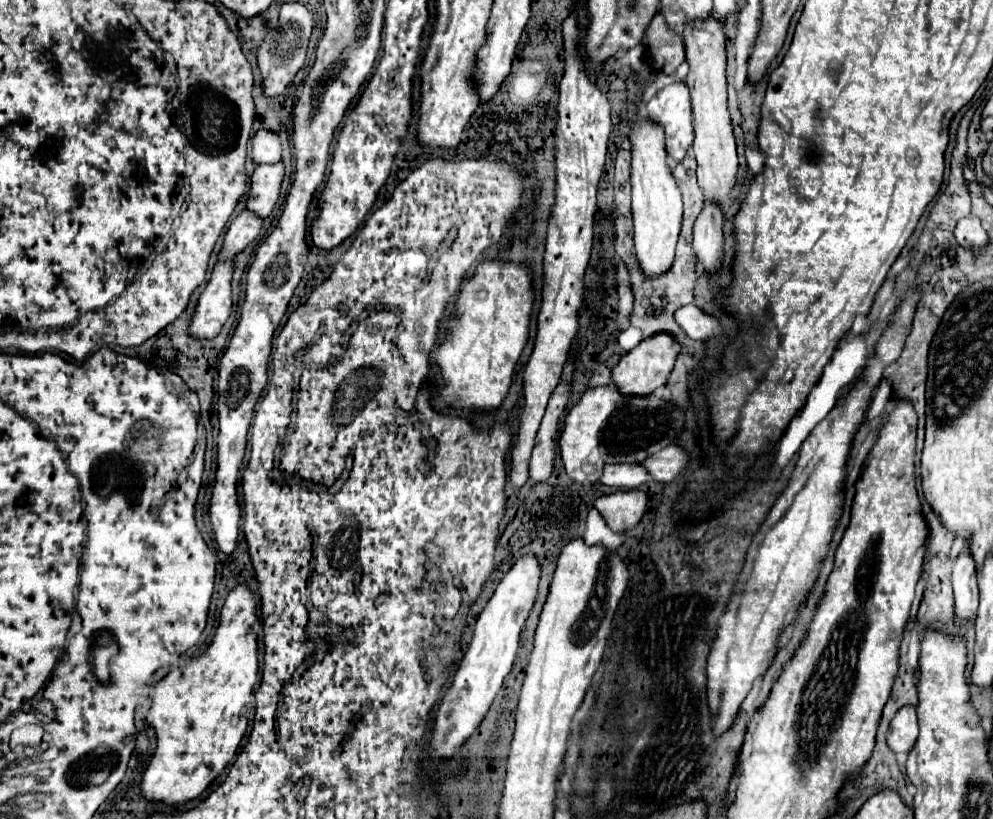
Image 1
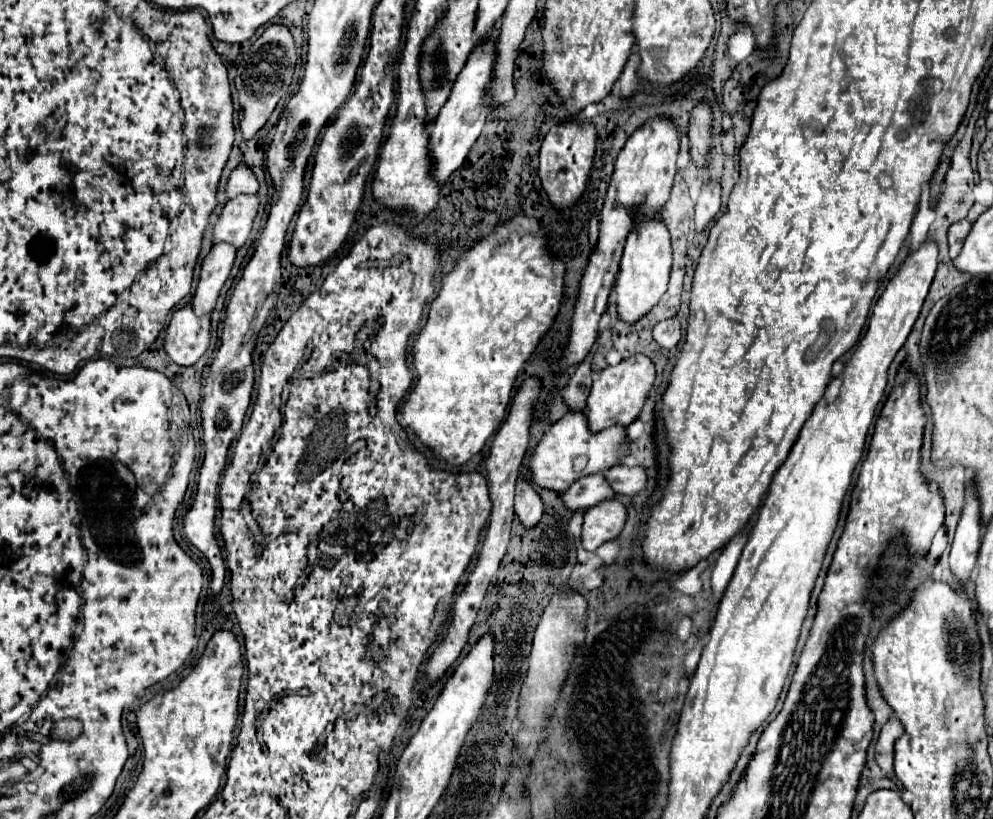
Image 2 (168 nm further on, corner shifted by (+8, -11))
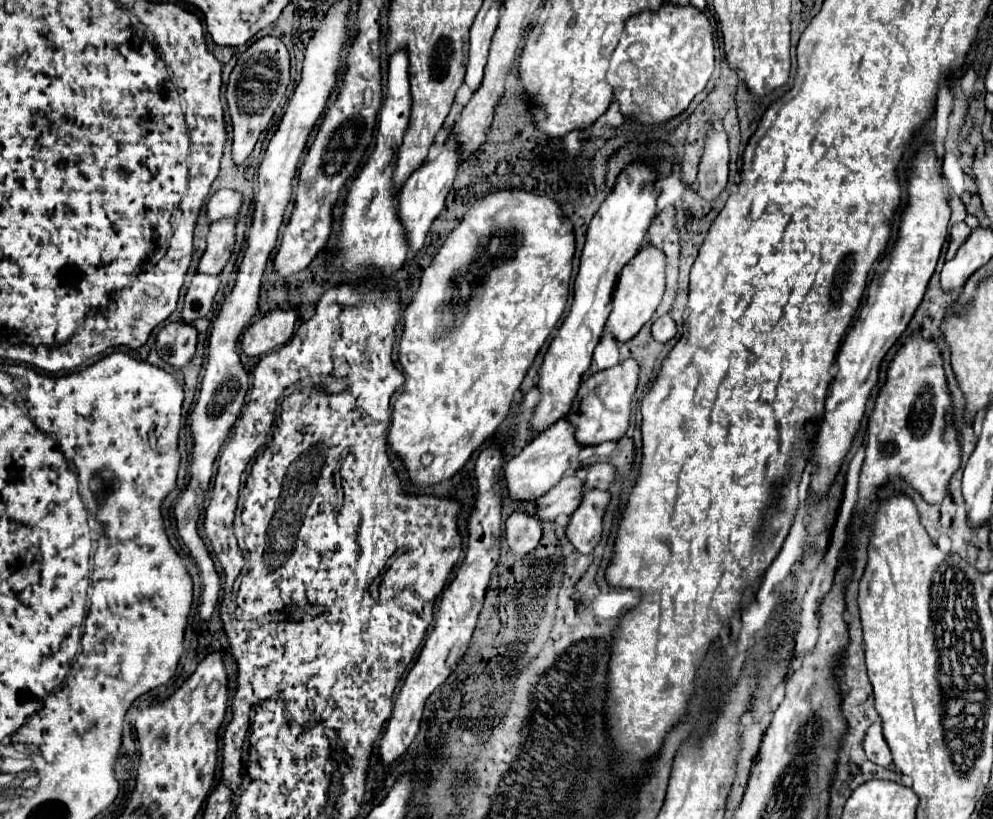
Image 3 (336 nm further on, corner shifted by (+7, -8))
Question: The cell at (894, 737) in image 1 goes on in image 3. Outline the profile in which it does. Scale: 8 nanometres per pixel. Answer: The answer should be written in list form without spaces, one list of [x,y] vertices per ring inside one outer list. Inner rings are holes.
[[[877,720],[875,724],[869,726],[869,730],[865,732],[865,740],[863,740],[863,748],[865,754],[871,762],[889,768],[891,766],[891,750],[883,738],[883,728],[881,728],[881,720]]]

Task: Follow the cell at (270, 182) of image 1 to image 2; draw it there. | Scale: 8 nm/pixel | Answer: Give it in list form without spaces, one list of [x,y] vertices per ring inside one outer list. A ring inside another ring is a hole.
[[[238,195],[222,207],[222,213],[214,225],[212,245],[230,243],[240,249],[252,229],[252,221],[258,211],[258,195]]]

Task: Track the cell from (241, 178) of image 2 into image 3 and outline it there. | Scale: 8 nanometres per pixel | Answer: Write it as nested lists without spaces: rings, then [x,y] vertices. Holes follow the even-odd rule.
[[[231,188],[217,190],[207,202],[209,222],[215,222],[225,216],[237,216],[241,210],[241,204],[243,204],[243,194],[239,190],[231,190]]]

